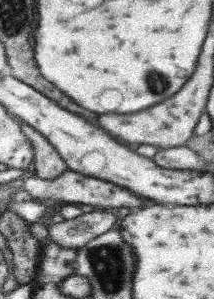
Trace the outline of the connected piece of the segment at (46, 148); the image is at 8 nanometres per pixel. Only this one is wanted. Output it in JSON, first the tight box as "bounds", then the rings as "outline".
{"bounds":[20,120,70,180],"outline":[[[20,120],[20,122],[23,132],[31,139],[32,145],[35,147],[35,175],[42,179],[53,180],[66,174],[70,170],[69,165],[59,151],[29,123],[24,120]]]}

